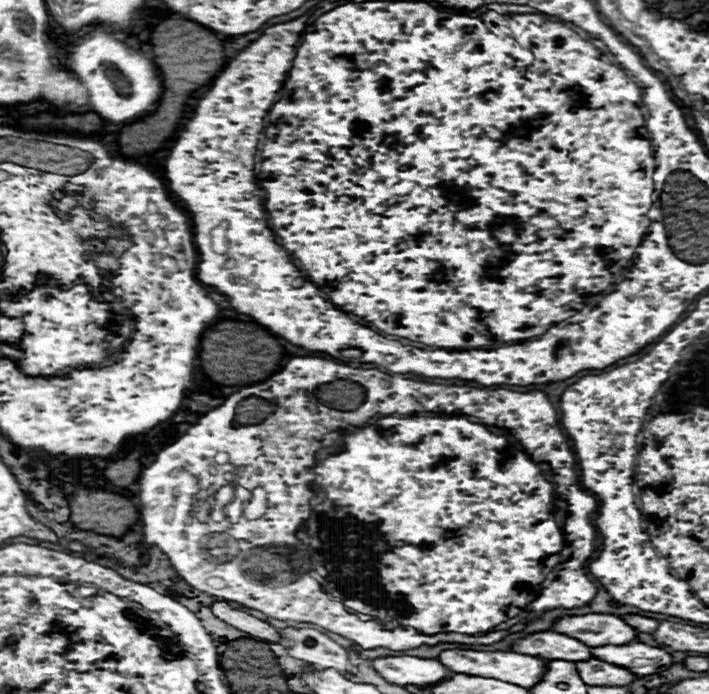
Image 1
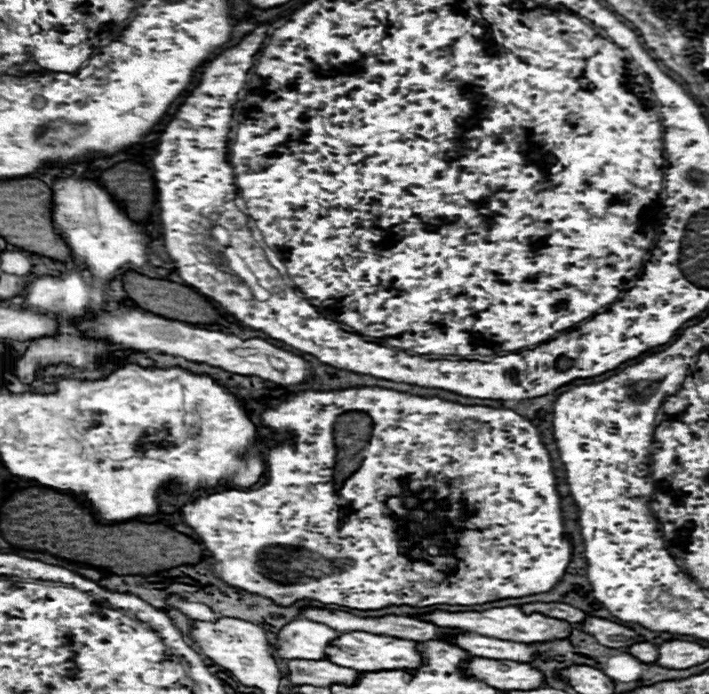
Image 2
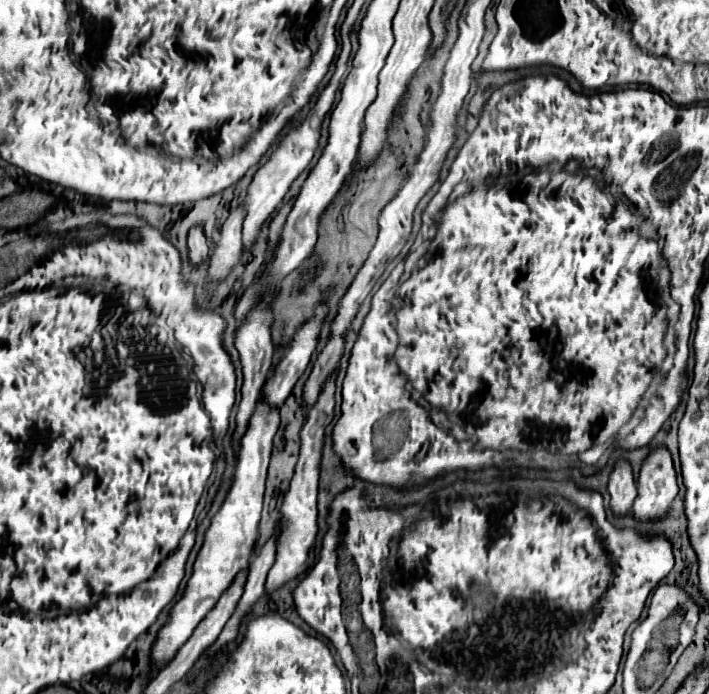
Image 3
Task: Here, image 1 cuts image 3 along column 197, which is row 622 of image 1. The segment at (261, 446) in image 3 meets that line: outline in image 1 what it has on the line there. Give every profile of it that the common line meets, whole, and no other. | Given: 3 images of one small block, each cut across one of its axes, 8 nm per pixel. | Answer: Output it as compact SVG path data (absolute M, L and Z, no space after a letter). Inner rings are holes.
M586 614L586 616L564 616L554 626L556 632L574 636L584 644L630 644L636 642L638 630L628 626L620 616L614 614Z

